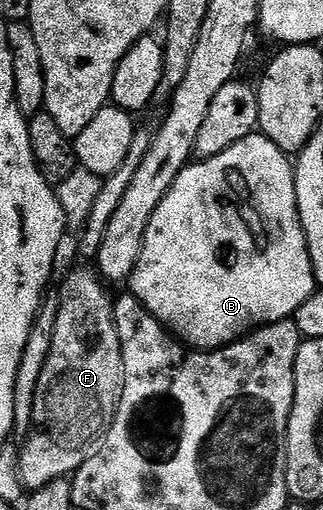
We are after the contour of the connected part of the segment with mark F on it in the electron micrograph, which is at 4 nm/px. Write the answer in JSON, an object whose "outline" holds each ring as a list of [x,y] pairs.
{"outline":[[[91,267],[88,268],[74,269],[60,284],[58,322],[54,322],[50,354],[46,358],[46,366],[42,366],[42,374],[38,378],[36,393],[30,405],[28,437],[24,440],[24,449],[21,450],[20,456],[18,452],[20,483],[28,490],[44,488],[50,482],[71,477],[84,465],[94,445],[103,437],[116,416],[116,403],[120,401],[124,367],[118,330],[114,326],[112,313],[114,300],[111,295],[108,297],[109,289],[102,283],[101,277]]]}

